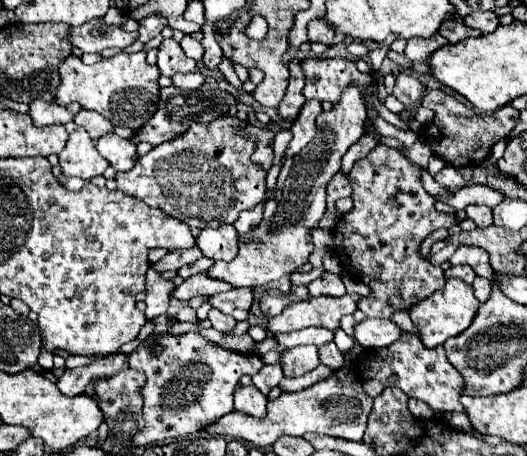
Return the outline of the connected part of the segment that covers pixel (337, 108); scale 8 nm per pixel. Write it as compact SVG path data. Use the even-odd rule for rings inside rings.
M347 85L341 93L341 99L333 103L329 111L321 111L317 115L317 135L313 141L293 157L293 165L289 177L285 179L283 197L277 205L273 221L263 221L253 227L251 233L239 235L237 257L229 263L213 263L207 271L211 279L221 279L233 287L259 287L287 277L307 263L307 257L313 251L311 227L317 227L325 213L325 187L331 181L331 175L339 171L341 157L365 133L365 119L367 109L359 87Z

